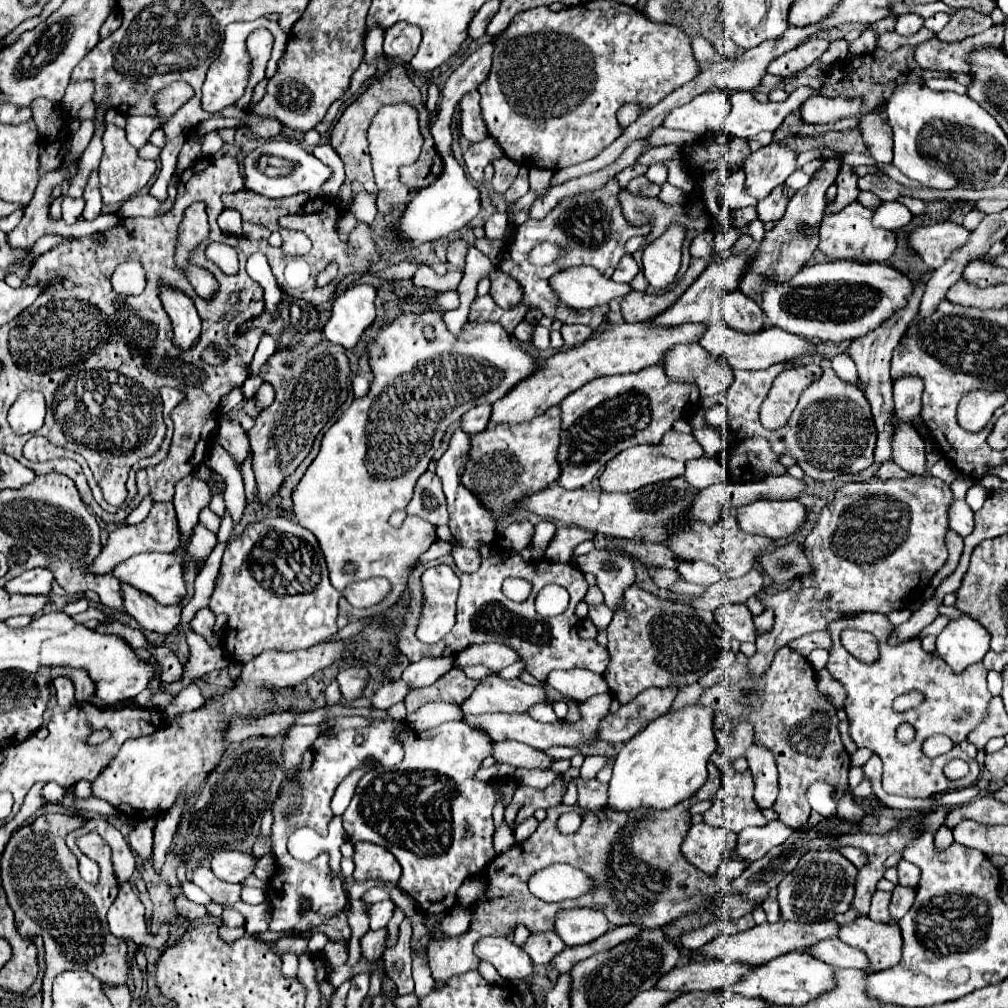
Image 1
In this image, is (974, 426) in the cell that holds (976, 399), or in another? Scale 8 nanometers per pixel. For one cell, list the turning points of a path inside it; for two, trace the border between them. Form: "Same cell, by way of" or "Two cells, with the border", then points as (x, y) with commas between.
Same cell, by way of (979, 412)

